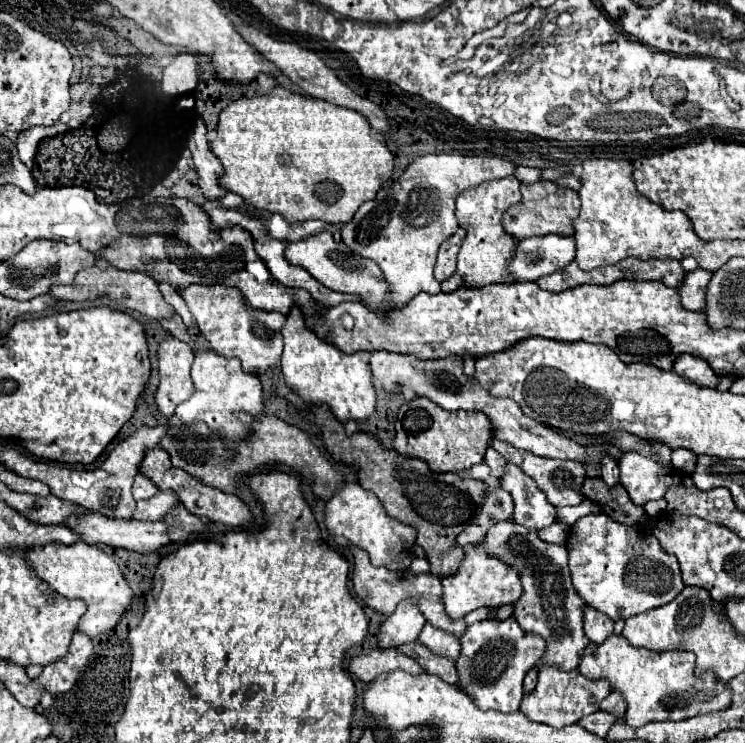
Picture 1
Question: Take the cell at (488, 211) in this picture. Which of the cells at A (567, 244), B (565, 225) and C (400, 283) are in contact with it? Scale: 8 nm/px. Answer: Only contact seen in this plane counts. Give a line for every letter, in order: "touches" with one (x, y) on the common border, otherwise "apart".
A: touches (509, 259)
B: touches (506, 211)
C: touches (473, 187)

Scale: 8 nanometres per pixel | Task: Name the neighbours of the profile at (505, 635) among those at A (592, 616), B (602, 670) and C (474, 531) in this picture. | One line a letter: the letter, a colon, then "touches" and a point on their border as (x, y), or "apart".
A: apart
B: apart
C: apart

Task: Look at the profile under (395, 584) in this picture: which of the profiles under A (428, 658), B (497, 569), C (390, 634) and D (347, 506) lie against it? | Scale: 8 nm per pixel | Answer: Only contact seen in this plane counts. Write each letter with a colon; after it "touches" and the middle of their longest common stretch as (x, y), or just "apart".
A: apart
B: touches (444, 604)
C: touches (414, 603)
D: touches (372, 563)

